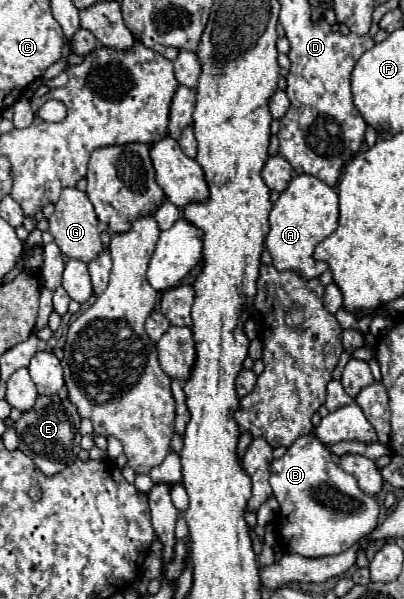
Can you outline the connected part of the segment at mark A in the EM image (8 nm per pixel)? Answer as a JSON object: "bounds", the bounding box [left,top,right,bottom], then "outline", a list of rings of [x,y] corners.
{"bounds":[266,175,338,279],"outline":[[[296,175],[270,211],[270,233],[266,237],[266,247],[272,255],[272,265],[278,271],[298,271],[304,279],[320,277],[328,263],[316,261],[314,249],[338,227],[338,195],[332,187],[312,175]]]}

